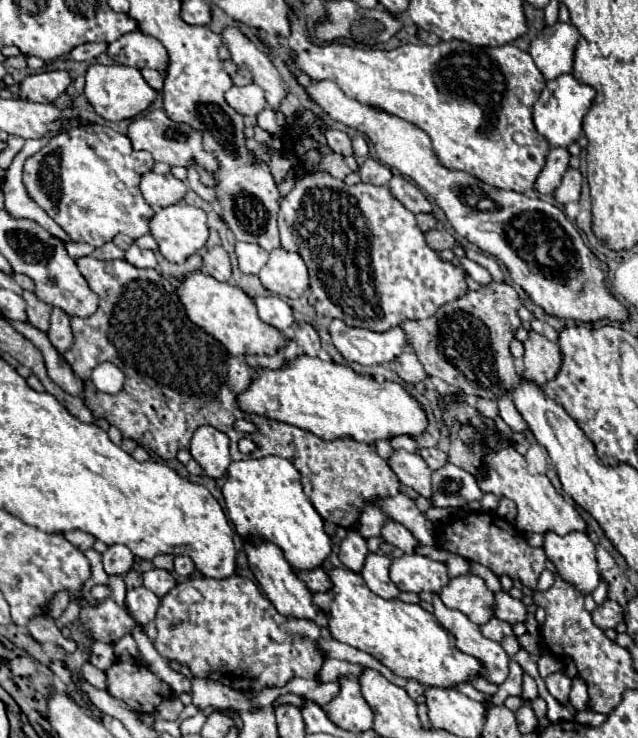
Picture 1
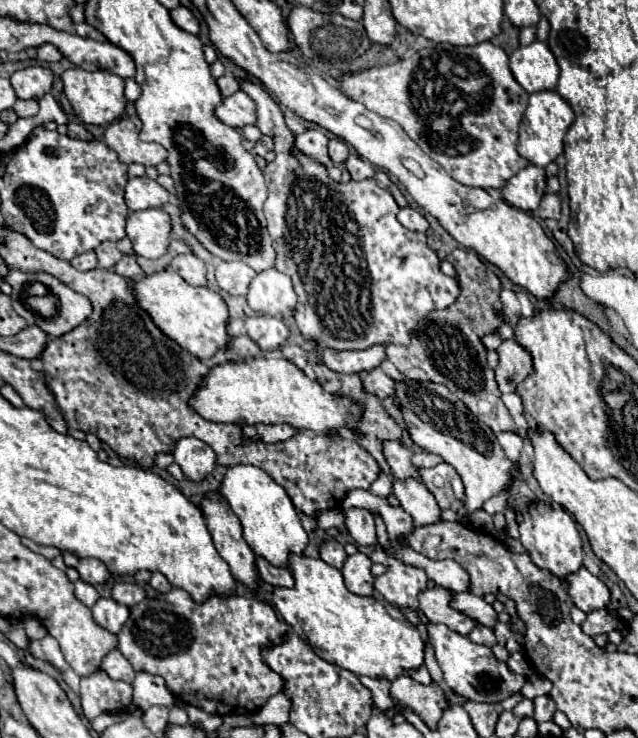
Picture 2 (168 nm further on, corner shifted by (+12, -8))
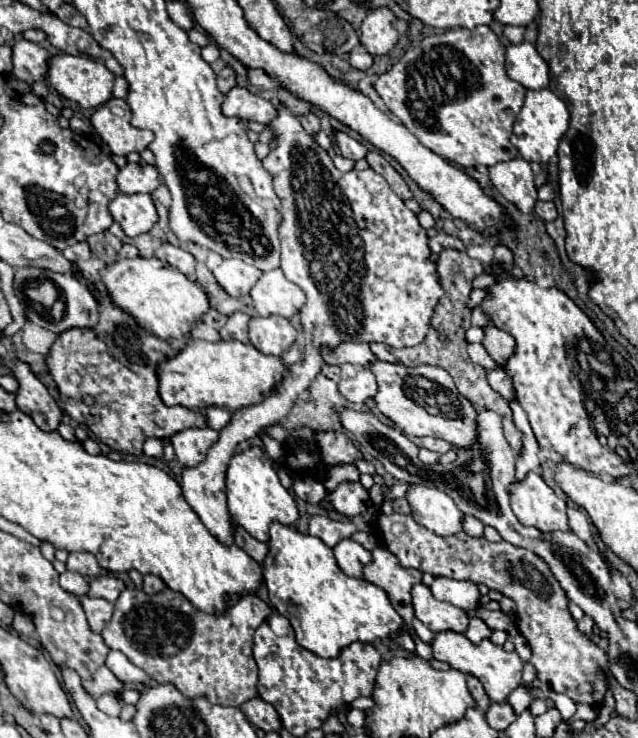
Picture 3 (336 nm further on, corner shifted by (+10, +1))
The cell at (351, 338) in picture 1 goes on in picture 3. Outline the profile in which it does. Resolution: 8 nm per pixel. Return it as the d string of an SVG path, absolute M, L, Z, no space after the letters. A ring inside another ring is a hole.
M342 343L334 347L332 351L328 347L320 349L320 357L328 365L342 365L342 363L352 363L352 365L370 365L376 357L370 351L368 343Z

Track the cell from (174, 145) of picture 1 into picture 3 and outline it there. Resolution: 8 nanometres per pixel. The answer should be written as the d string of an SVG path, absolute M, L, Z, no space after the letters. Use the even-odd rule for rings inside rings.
M116 97L100 105L90 117L94 131L108 143L114 155L128 155L132 151L140 153L154 139L150 131L134 129L130 125L130 117L132 117L132 111L126 105L126 101Z

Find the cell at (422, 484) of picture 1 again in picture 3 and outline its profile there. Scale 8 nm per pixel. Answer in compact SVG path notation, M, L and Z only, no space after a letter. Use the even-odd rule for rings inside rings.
M412 485L406 499L412 507L414 521L424 525L432 533L446 537L462 531L464 513L440 489Z

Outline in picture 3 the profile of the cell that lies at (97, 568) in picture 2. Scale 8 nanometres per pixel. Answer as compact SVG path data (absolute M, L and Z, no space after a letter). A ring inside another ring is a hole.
M70 553L66 559L66 569L76 571L86 579L94 579L102 573L96 557L90 553Z

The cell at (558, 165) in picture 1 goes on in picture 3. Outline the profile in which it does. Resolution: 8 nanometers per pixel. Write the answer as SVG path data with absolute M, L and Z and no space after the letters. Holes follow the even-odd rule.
M516 157L504 163L492 165L490 181L522 213L534 211L536 187L534 187L534 173L528 161L524 161L522 157Z

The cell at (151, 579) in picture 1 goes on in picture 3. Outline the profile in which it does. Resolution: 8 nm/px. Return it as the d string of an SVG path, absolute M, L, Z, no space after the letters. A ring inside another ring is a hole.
M100 575L90 581L90 589L88 589L86 597L102 597L102 599L114 603L122 589L124 589L124 583L120 579L112 577L112 575Z

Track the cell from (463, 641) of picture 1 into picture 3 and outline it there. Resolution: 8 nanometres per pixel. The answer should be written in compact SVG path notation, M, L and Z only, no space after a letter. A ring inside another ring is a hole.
M442 631L442 633L434 635L432 649L434 649L434 659L446 661L446 663L450 663L450 667L478 677L492 703L506 701L508 695L516 687L522 685L522 659L516 653L506 653L500 645L494 645L490 639L484 639L480 645L474 645L468 641L468 637L464 633Z

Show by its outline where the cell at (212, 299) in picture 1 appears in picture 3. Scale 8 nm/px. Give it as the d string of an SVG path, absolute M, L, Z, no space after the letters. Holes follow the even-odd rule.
M116 259L114 263L100 269L102 291L118 305L122 311L130 313L142 329L154 333L156 337L176 337L182 339L190 333L192 325L208 311L208 297L200 285L190 281L178 269L162 263L160 259Z

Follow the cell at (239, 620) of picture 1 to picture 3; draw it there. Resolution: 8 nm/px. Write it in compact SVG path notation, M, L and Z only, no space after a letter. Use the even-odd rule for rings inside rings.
M130 585L114 601L114 615L104 627L102 639L152 679L176 685L186 697L206 695L216 705L240 707L258 695L252 633L268 615L270 607L256 595L242 597L224 615L216 617L194 609L184 595L168 587L162 593L146 595L142 589Z

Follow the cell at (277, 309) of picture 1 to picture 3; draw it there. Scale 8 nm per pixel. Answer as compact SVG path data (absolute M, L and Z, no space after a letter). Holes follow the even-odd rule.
M252 317L250 321L250 343L260 353L282 357L294 339L296 329L282 317Z

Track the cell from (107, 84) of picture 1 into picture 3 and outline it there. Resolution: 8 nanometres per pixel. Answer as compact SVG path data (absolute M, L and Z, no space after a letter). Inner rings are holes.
M56 55L48 61L48 73L46 81L66 99L76 101L84 109L96 109L98 105L104 105L112 97L114 87L114 75L98 61L86 57L86 55Z

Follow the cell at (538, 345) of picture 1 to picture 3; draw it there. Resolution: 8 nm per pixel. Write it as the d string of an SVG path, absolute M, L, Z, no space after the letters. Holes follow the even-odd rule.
M492 325L484 327L482 345L498 365L504 365L506 359L514 353L514 337L510 337L506 331Z

